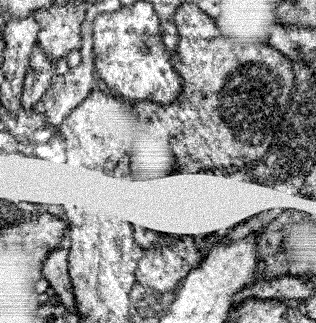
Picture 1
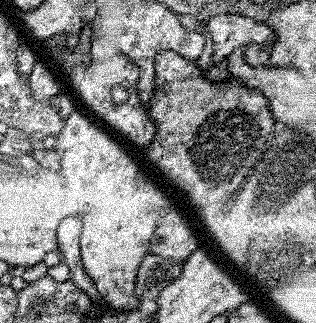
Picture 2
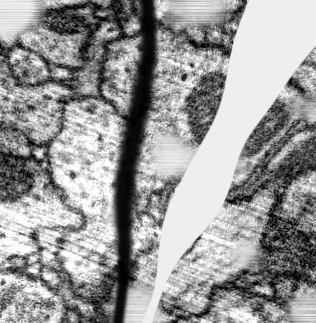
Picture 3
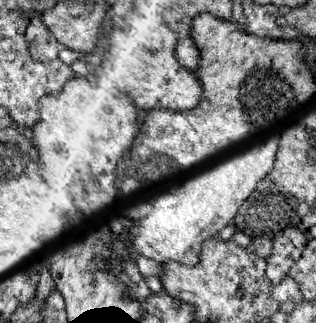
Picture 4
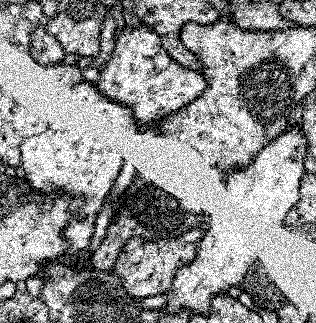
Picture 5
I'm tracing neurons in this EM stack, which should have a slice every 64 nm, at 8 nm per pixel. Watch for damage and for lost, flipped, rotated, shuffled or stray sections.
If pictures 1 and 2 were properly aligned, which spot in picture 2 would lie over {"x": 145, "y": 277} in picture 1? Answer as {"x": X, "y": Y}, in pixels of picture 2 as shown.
{"x": 159, "y": 243}

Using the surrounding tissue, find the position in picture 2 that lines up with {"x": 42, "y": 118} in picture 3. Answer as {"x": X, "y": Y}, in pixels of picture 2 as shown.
{"x": 52, "y": 120}

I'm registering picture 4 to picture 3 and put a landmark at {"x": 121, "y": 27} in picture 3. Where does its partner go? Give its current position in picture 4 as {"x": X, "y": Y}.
{"x": 122, "y": 18}

